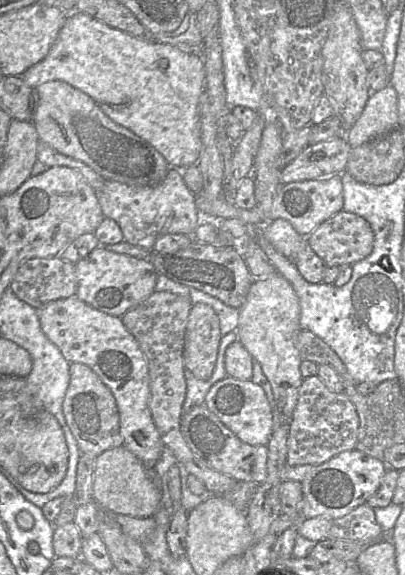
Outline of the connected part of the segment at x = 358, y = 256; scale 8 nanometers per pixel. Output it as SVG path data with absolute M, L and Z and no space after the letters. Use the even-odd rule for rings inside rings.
M339 211L322 222L308 237L311 249L328 266L353 265L370 255L374 247L374 232L369 223L361 216Z

